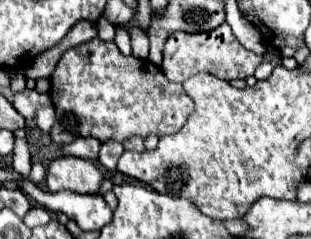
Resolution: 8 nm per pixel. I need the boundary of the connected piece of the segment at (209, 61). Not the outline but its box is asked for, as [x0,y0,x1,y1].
[161,23,281,83]

